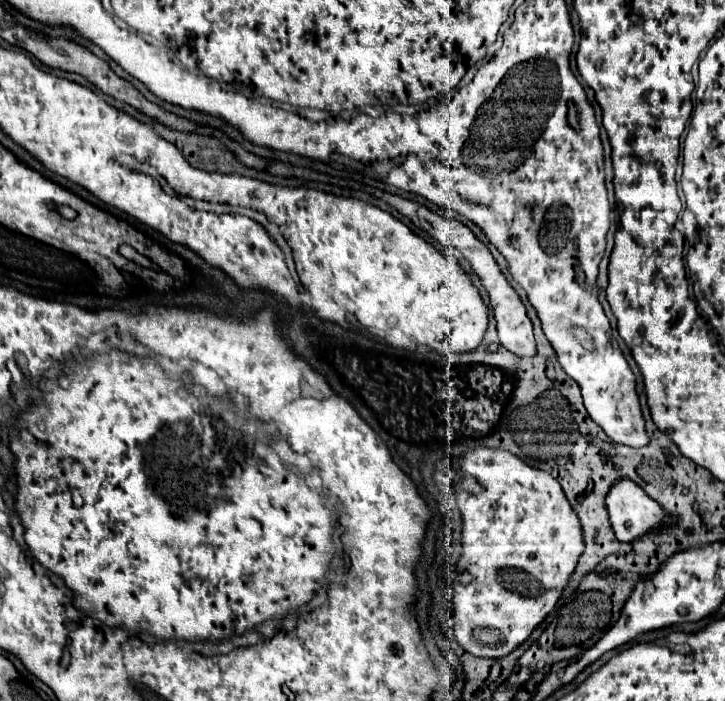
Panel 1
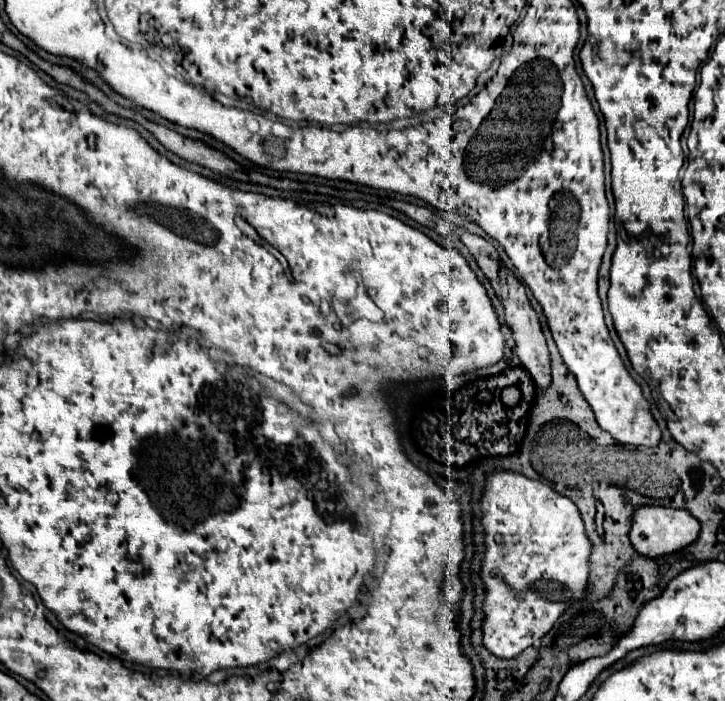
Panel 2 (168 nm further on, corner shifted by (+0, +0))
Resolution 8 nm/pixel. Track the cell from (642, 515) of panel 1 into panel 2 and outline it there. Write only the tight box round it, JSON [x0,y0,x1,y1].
[630,506,700,558]

